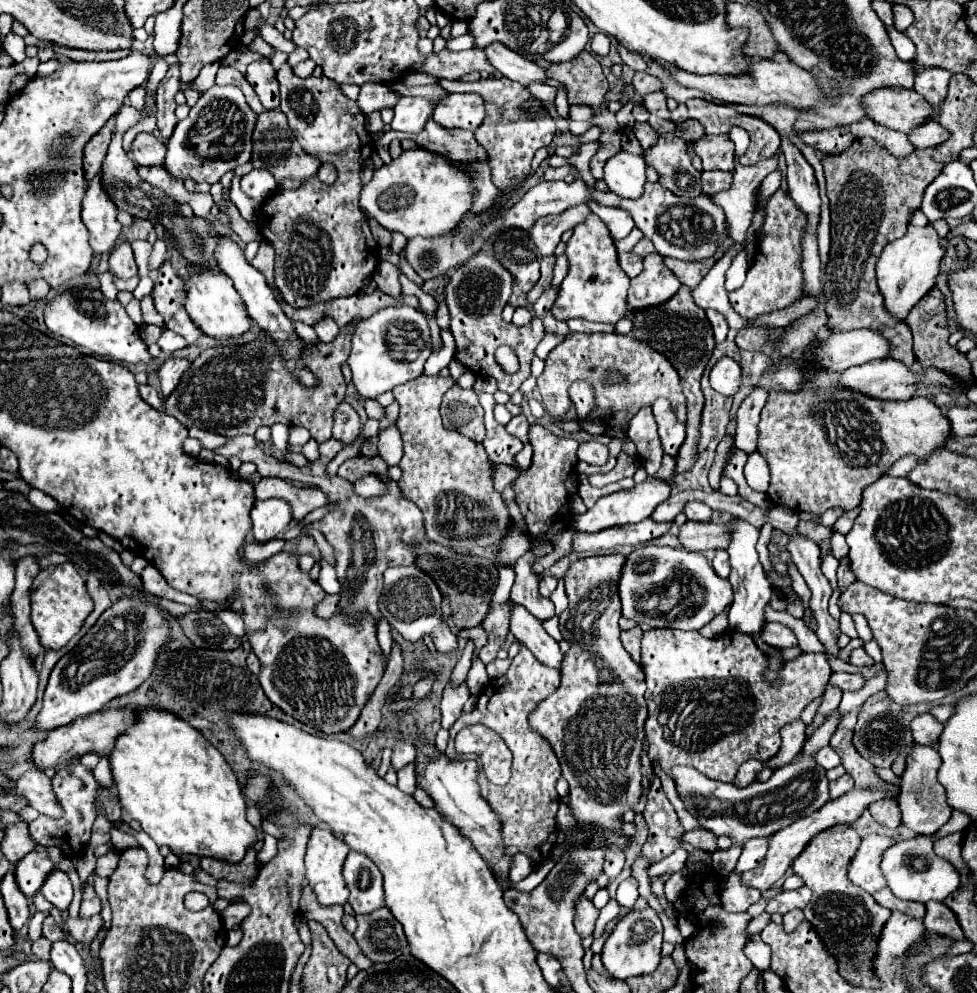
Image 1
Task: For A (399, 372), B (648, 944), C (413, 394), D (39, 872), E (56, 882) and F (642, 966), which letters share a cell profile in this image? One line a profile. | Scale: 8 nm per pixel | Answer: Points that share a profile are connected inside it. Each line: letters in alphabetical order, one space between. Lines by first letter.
A
B F
C
D
E

